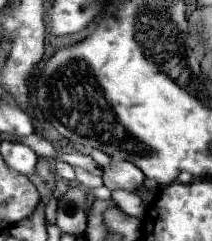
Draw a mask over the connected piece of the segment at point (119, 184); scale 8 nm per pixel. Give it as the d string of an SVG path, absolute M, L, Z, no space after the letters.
M113 161L113 165L105 167L103 171L105 171L103 181L105 181L105 187L109 187L109 189L135 191L145 179L141 169L137 169L135 165L127 163L127 161Z

